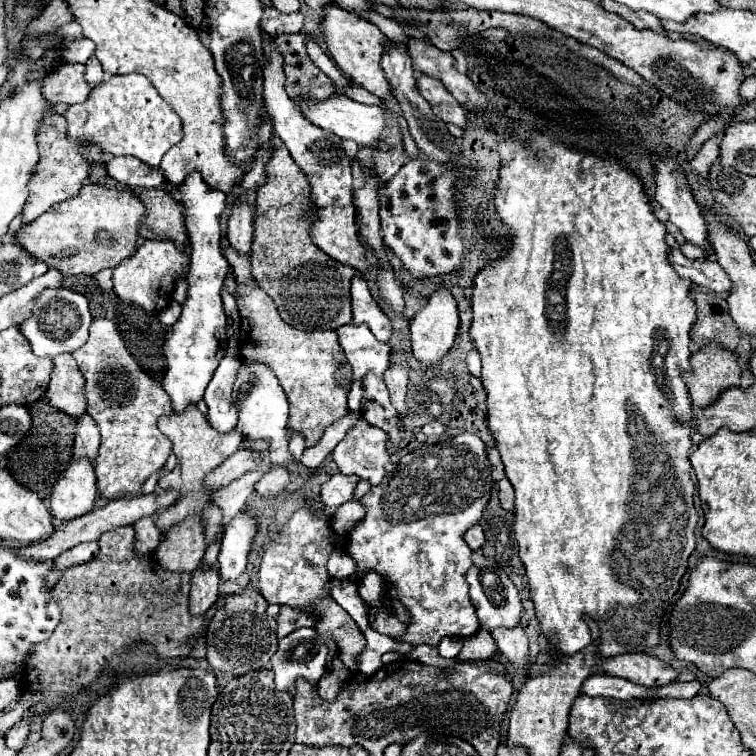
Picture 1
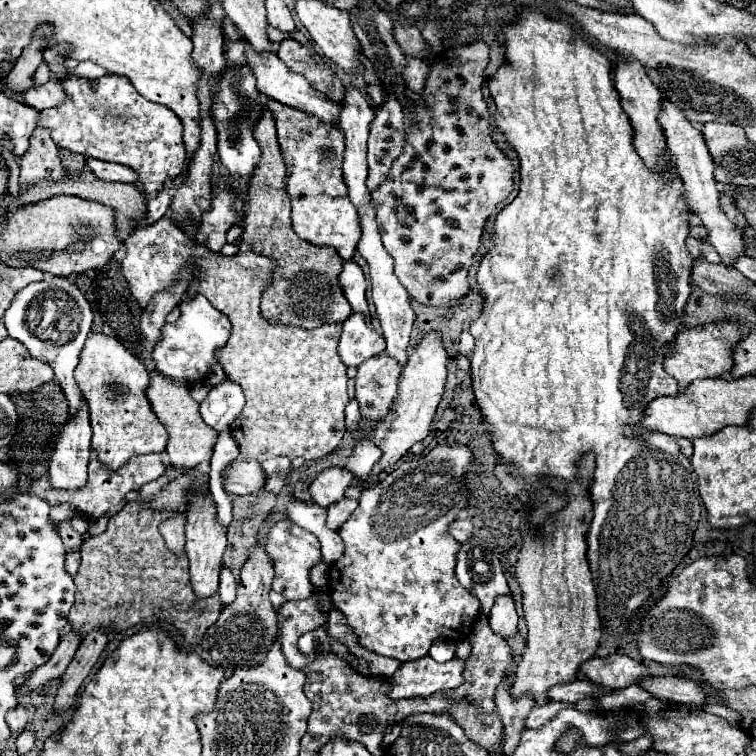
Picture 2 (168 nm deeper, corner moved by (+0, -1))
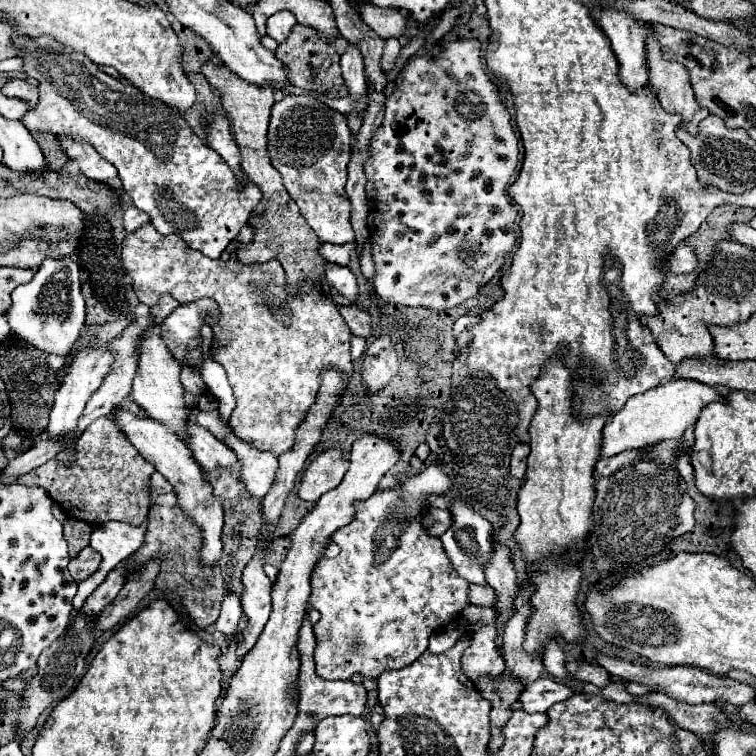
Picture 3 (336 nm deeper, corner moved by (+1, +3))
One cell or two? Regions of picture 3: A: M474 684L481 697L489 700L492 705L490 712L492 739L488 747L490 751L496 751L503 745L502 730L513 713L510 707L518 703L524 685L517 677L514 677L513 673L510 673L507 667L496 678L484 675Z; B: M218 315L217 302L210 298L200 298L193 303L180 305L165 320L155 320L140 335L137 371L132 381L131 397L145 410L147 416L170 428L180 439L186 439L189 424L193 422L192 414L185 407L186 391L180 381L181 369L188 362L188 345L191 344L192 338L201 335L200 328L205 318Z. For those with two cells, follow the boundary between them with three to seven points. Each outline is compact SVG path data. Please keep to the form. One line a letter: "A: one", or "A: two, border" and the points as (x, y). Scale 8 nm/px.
A: one
B: two, border (162, 321), (160, 323), (161, 336), (169, 351), (183, 365)

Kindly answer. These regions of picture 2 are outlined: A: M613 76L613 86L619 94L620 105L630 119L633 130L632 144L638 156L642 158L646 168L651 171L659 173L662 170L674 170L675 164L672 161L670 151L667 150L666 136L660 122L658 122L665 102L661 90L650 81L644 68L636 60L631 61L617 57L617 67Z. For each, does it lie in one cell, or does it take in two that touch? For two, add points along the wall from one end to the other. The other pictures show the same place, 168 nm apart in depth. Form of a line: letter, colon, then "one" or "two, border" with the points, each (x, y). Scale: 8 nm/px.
A: one

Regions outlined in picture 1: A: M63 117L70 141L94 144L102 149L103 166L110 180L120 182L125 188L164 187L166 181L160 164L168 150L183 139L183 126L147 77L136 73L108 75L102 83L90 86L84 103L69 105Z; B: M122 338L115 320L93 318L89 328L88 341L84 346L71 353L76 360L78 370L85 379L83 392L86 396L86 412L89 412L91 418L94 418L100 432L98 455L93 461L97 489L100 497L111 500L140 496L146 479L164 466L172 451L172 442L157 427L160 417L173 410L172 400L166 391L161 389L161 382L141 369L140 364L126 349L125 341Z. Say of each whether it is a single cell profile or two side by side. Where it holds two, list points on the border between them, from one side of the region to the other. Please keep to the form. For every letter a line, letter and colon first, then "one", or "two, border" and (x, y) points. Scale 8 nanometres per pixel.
A: two, border (104, 155), (131, 155), (151, 167), (159, 168)
B: one

